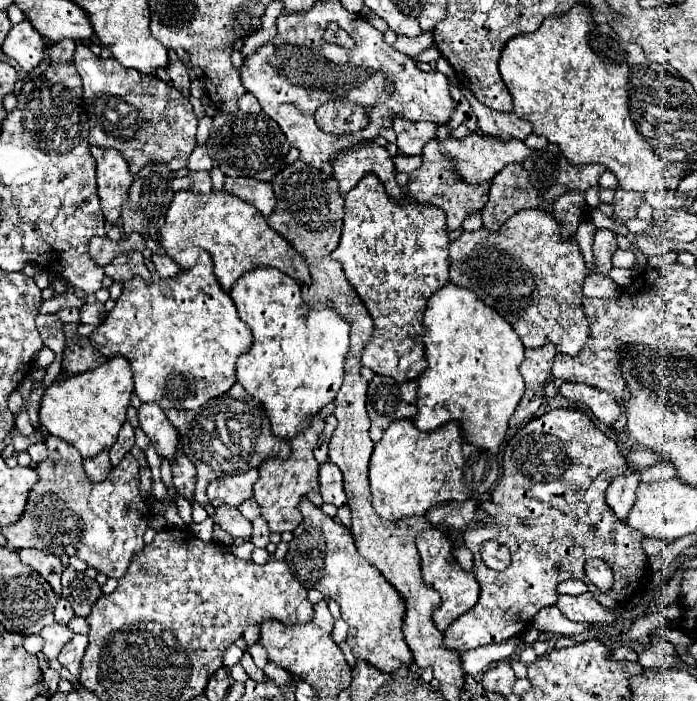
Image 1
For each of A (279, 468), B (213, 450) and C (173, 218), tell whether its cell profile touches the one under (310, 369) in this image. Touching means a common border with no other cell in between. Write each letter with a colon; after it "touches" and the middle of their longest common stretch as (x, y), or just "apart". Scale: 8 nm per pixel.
A: touches (305, 426)
B: touches (264, 408)
C: touches (267, 266)

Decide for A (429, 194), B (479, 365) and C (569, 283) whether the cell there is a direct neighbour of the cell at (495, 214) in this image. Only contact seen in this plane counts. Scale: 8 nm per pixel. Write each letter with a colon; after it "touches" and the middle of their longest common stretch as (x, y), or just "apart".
A: touches (487, 196)
B: apart
C: touches (509, 218)

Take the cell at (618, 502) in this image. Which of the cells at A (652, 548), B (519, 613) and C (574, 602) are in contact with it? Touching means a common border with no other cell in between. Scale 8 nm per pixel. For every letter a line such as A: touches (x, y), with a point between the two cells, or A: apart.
A: apart
B: touches (607, 502)
C: apart

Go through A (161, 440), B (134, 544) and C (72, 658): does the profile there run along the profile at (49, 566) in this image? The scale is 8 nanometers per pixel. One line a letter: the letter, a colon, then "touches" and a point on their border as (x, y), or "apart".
A: apart
B: touches (40, 550)
C: apart

